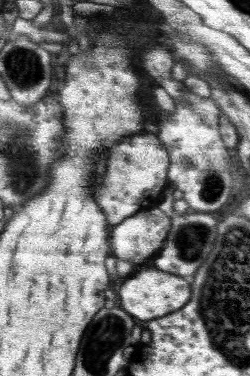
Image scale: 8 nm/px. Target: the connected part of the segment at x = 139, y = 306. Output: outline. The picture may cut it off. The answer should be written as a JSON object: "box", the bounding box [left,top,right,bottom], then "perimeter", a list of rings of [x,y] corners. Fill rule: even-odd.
{"box":[119,268,191,324],"perimeter":[[[143,268],[137,276],[127,278],[121,288],[119,288],[119,300],[121,308],[126,310],[131,316],[137,318],[137,322],[144,324],[149,320],[165,316],[170,312],[179,310],[191,298],[191,288],[189,288],[189,278],[185,280],[183,276],[169,274],[155,268]]]}

